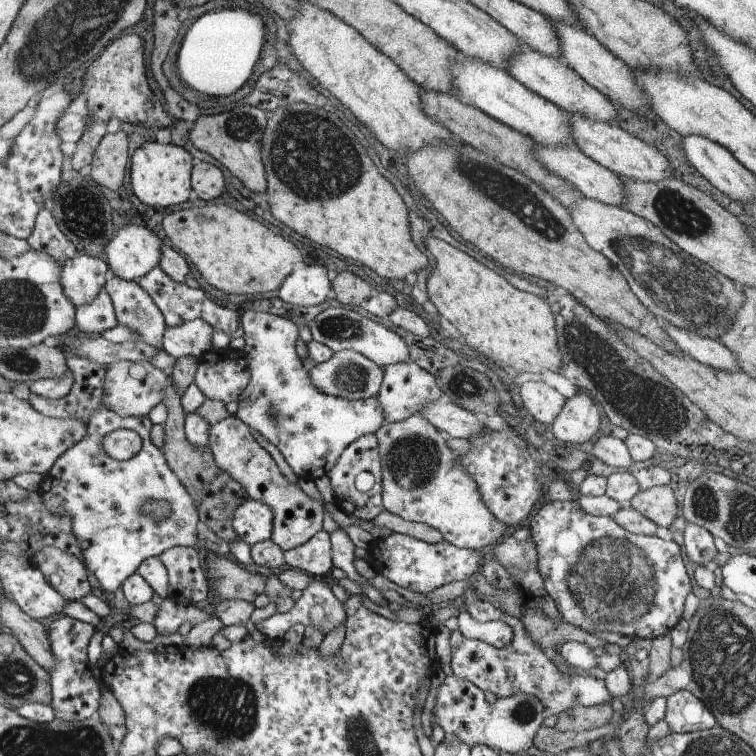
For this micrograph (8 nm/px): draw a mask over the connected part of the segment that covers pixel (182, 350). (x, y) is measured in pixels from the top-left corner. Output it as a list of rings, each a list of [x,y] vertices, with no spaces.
[[[203,319],[187,321],[178,327],[167,327],[163,335],[163,350],[174,359],[192,356],[200,358],[212,351],[214,328]]]

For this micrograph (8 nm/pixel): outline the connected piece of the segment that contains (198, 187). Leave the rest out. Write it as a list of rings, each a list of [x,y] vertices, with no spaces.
[[[198,162],[196,174],[192,174],[192,189],[196,190],[196,197],[206,202],[214,200],[224,192],[224,174],[214,164]]]

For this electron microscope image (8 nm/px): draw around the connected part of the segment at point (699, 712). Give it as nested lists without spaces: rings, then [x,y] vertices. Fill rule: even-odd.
[[[678,690],[667,699],[667,714],[664,720],[672,733],[692,733],[717,725],[708,708],[688,690]]]

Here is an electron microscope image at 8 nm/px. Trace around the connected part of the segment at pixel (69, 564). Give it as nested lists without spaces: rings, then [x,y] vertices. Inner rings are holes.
[[[44,546],[34,554],[31,562],[68,602],[80,601],[91,593],[87,568],[76,555]]]

